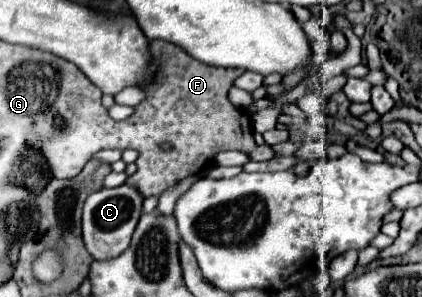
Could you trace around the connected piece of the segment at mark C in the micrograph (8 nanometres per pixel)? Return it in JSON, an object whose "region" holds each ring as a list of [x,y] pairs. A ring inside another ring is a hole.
{"region":[[[123,184],[117,188],[101,188],[87,196],[83,206],[83,242],[87,252],[95,260],[109,260],[123,254],[129,248],[131,236],[141,216],[143,198],[135,188]]]}

